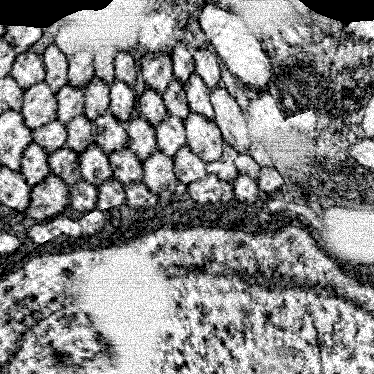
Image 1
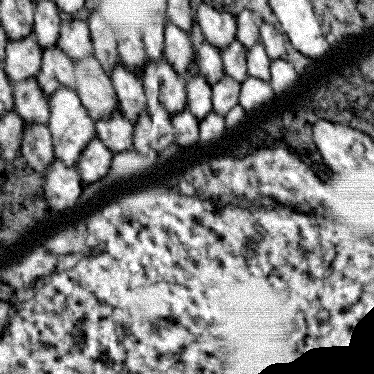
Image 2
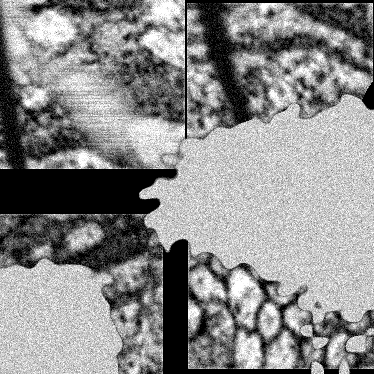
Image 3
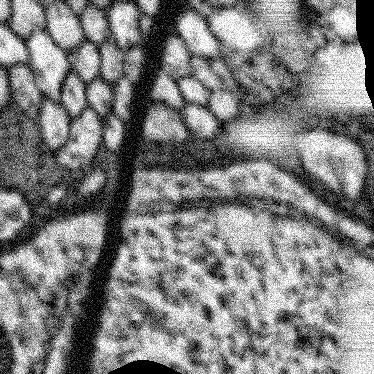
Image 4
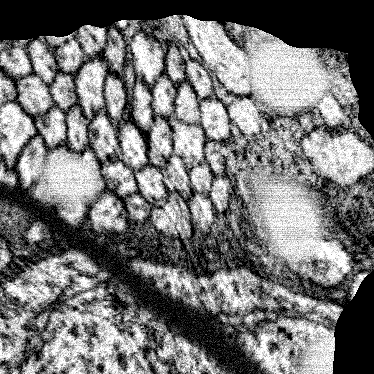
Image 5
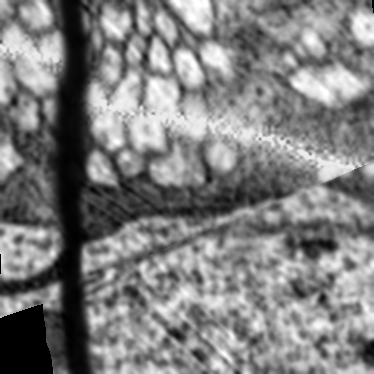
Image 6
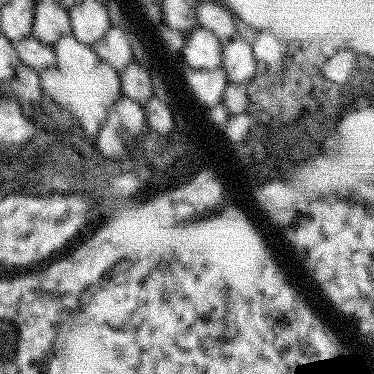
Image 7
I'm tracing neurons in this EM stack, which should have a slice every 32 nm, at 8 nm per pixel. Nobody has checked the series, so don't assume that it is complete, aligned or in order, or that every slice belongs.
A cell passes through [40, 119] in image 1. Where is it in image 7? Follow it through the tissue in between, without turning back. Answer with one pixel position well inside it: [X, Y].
[91, 24]

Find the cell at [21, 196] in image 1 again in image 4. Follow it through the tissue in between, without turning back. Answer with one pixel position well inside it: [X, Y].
[54, 123]

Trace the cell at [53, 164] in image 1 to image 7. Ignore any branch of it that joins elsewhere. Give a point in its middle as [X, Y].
[135, 79]

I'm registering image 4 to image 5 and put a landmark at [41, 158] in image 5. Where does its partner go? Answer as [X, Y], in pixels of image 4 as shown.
[81, 88]

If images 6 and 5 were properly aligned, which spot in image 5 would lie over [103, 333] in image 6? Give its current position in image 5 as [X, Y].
[90, 332]

